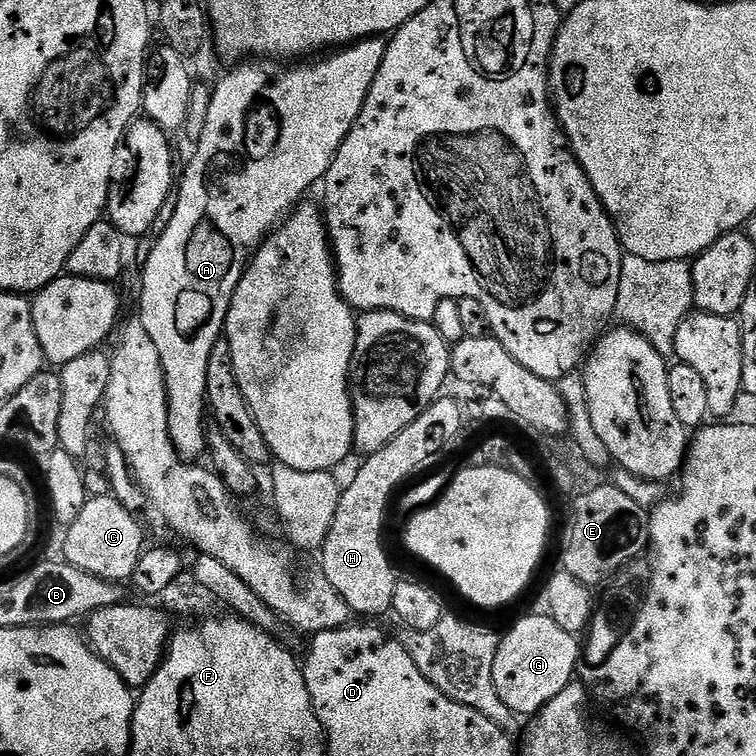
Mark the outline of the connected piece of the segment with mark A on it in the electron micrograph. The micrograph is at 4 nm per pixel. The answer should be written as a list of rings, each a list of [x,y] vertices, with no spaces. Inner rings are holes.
[[[380,38],[360,40],[357,44],[349,44],[323,58],[313,59],[311,62],[300,62],[295,66],[281,66],[276,62],[248,62],[241,65],[237,72],[224,76],[215,81],[216,89],[212,92],[212,101],[208,104],[208,113],[204,116],[204,129],[200,132],[200,141],[196,144],[196,153],[192,161],[184,168],[184,177],[178,180],[178,195],[175,197],[176,209],[164,228],[164,233],[156,240],[148,261],[144,264],[144,285],[140,288],[140,324],[148,335],[147,343],[158,350],[160,365],[164,371],[164,385],[168,391],[168,433],[172,444],[178,450],[184,448],[203,449],[206,444],[206,366],[210,366],[210,354],[214,350],[214,342],[222,338],[226,328],[228,311],[232,305],[232,295],[236,292],[238,282],[244,276],[244,269],[249,260],[255,256],[260,245],[268,239],[270,233],[297,207],[300,196],[308,192],[312,183],[323,181],[328,167],[336,157],[340,143],[350,134],[354,122],[364,105],[366,94],[374,82],[374,74],[378,74],[378,66],[384,57],[385,41]]]

